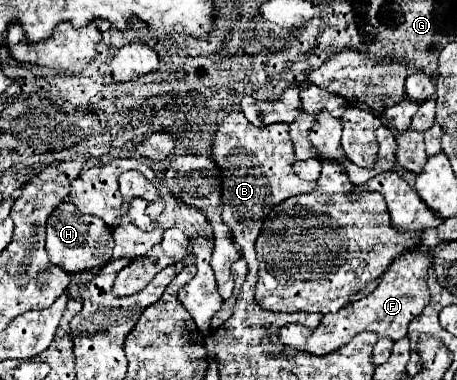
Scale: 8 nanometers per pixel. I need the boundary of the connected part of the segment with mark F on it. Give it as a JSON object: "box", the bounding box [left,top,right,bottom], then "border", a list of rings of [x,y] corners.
{"box":[279,247,431,355],"border":[[[415,247],[401,253],[389,269],[383,273],[381,283],[363,299],[343,307],[337,313],[323,315],[319,327],[311,331],[301,324],[287,324],[279,330],[279,340],[290,349],[307,351],[313,355],[325,355],[347,343],[353,335],[361,331],[375,331],[377,335],[387,335],[391,339],[401,339],[407,335],[407,325],[427,307],[427,271],[431,267],[431,251],[425,247]]]}

